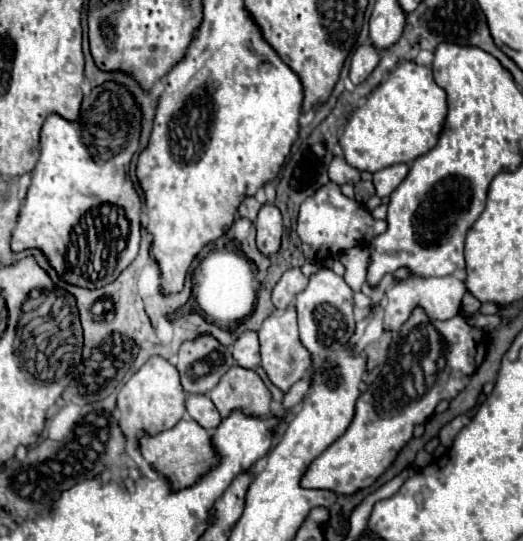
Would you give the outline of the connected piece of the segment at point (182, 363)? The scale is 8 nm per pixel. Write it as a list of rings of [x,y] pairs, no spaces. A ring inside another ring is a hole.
[[[207,332],[185,340],[177,354],[177,370],[185,392],[205,394],[217,386],[221,376],[233,366],[231,350]]]

